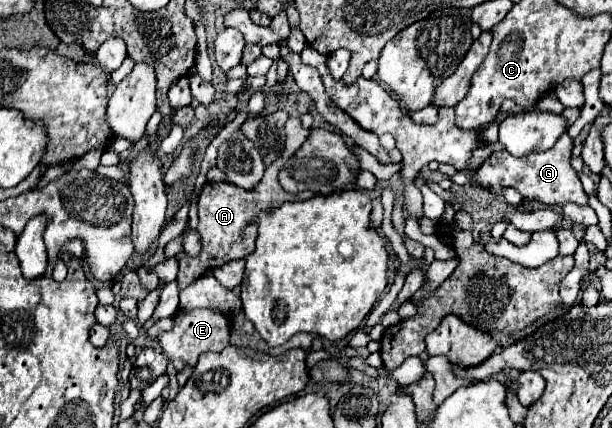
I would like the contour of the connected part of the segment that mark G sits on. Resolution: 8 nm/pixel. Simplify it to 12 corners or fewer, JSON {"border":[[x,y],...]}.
{"border":[[571,137],[549,151],[493,153],[473,183],[539,201],[587,205]]}

